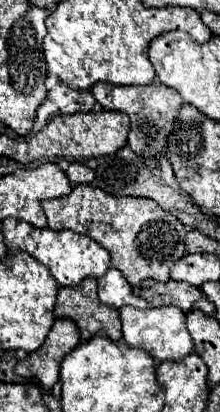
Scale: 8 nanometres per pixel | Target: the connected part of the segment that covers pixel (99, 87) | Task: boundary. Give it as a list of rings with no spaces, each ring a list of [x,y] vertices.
[[[95,83],[95,87],[91,87],[91,93],[103,105],[103,109],[117,109],[129,115],[131,119],[129,145],[137,155],[143,155],[143,157],[165,155],[167,135],[173,131],[173,125],[179,115],[179,107],[183,103],[181,95],[175,89],[163,87],[161,83],[129,85],[129,87],[115,87],[111,83]]]

